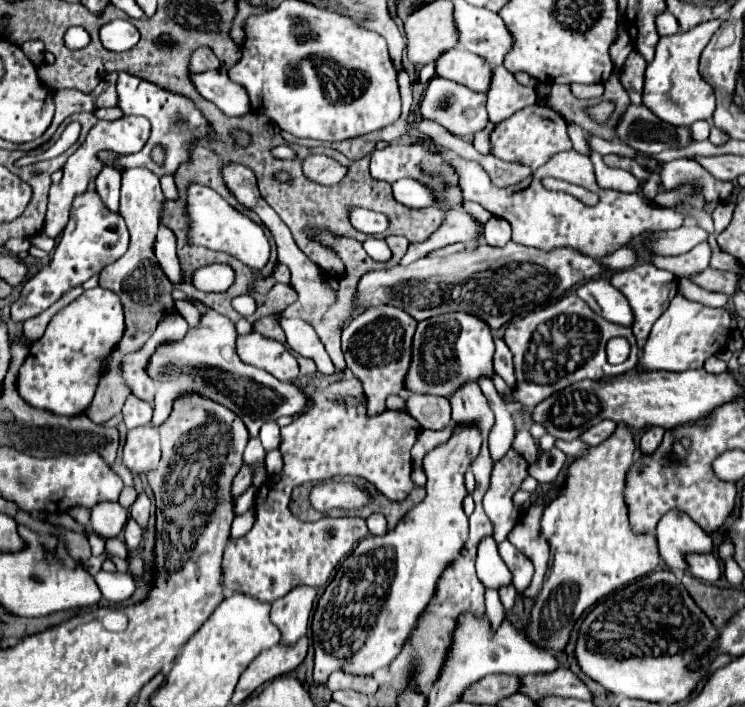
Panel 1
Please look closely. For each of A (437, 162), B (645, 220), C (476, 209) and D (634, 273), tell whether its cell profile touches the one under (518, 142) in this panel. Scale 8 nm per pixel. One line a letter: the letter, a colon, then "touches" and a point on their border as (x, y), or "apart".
A: apart
B: touches (551, 157)
C: apart
D: apart

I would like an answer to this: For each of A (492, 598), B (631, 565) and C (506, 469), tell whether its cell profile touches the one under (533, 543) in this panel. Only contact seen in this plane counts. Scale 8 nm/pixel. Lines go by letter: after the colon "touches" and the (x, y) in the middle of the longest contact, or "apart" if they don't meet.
A: apart
B: touches (548, 547)
C: touches (514, 526)

